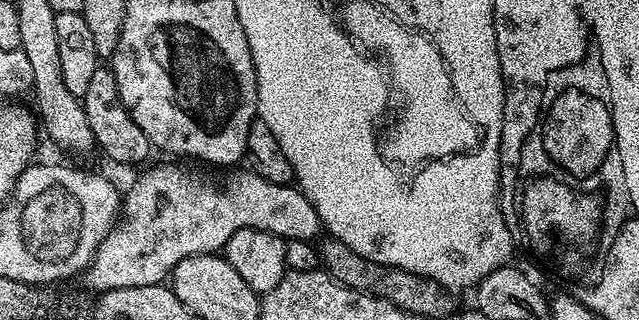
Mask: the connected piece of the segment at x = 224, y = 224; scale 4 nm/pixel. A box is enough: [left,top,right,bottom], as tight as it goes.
[91,164,324,288]

